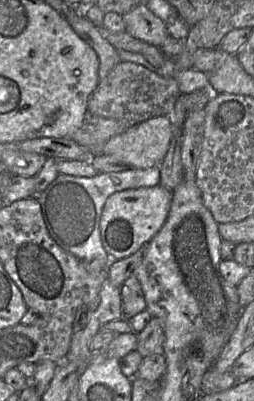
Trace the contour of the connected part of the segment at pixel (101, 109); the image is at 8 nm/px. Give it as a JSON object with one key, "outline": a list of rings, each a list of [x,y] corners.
{"outline":[[[120,61],[105,78],[99,80],[88,100],[87,111],[92,116],[135,125],[156,116],[168,115],[179,94],[178,82],[173,75],[161,75],[142,65]]]}

